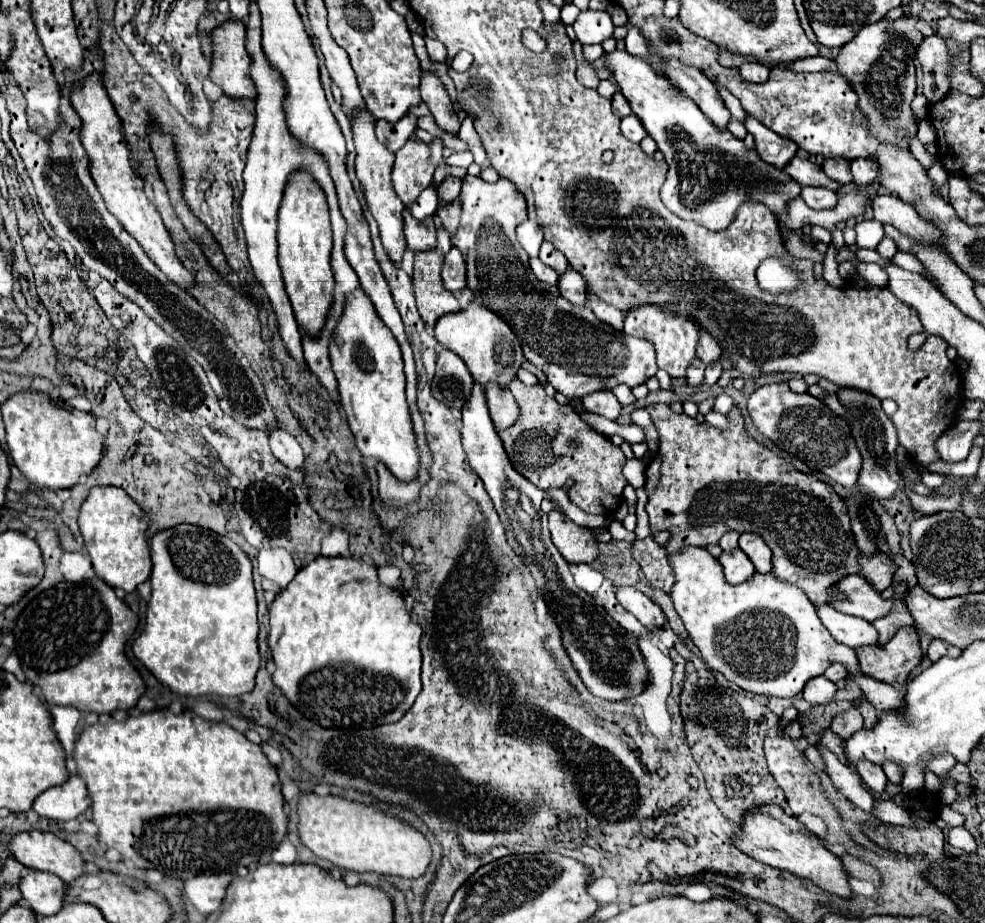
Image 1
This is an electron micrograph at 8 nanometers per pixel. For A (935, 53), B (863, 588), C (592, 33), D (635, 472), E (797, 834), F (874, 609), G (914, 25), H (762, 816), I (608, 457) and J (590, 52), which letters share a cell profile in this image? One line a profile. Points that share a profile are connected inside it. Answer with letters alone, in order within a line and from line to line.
A
B F
C
D
E H
G
I
J

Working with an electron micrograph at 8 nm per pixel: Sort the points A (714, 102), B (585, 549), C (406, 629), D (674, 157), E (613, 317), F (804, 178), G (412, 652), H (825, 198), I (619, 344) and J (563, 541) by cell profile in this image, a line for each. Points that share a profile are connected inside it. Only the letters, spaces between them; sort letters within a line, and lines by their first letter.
A
B J
C G
D
E
F
H
I

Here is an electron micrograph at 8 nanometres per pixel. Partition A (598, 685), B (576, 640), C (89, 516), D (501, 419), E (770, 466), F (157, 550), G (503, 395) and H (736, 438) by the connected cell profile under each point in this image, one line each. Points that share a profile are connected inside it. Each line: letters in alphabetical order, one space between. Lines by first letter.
A B
C
D G
E H
F

